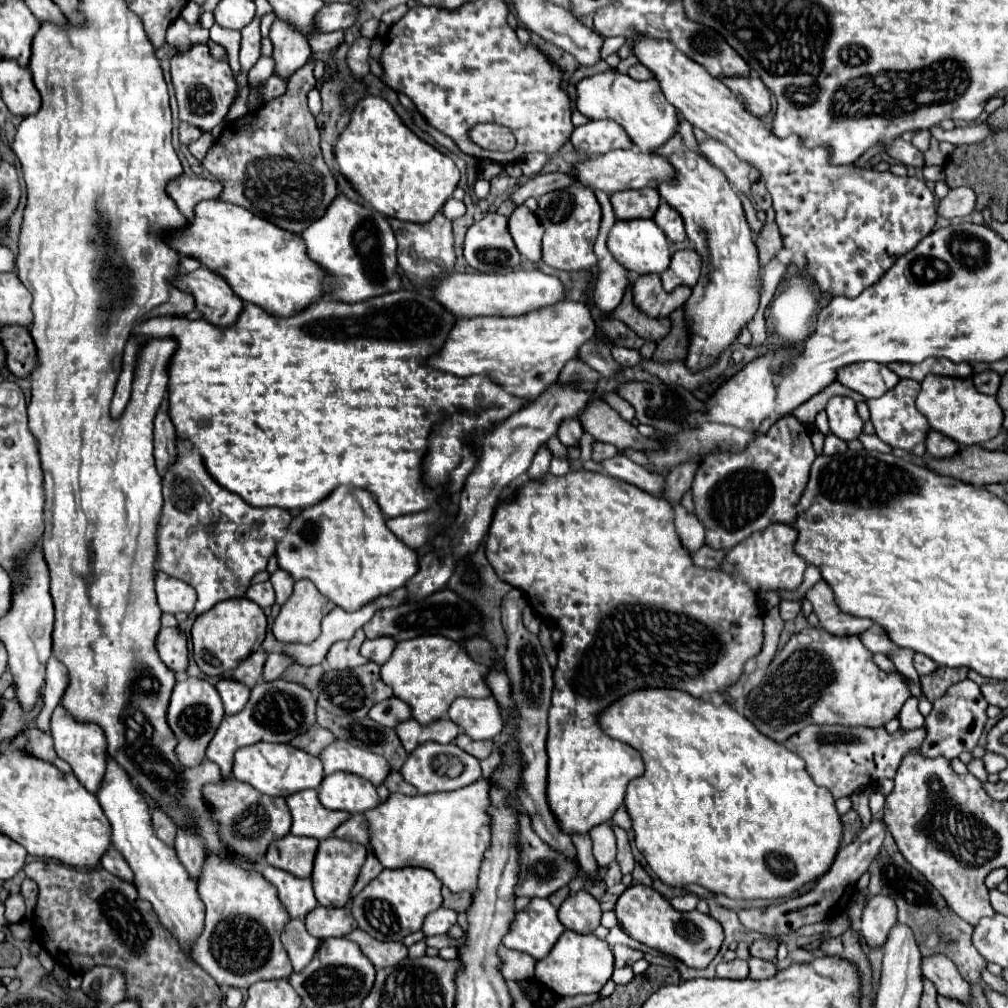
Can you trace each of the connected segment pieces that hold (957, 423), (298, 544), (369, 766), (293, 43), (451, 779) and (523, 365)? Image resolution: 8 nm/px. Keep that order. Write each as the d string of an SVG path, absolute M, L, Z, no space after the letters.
M926 375L922 381L920 395L916 399L916 409L928 419L930 427L940 431L942 435L954 439L958 445L982 445L994 439L1002 429L1002 409L996 397L982 395L976 391L970 377L940 377L940 375Z
M342 485L336 487L334 493L322 503L306 507L292 519L288 533L276 547L280 569L288 571L296 581L304 577L310 579L324 597L346 611L358 611L374 599L380 599L382 595L390 595L396 589L404 587L418 573L418 555L386 527L386 517L382 515L380 505L374 499L376 497L366 489Z
M340 739L334 741L332 747L326 747L320 759L324 763L326 775L336 773L336 771L348 771L348 773L368 779L374 787L380 787L390 775L390 765L382 755L354 747Z
M276 19L270 29L270 41L274 45L274 75L290 81L294 71L310 59L310 45L306 39L302 39L302 35L294 35L294 31L290 31L290 27L286 27L286 23L282 23L280 19Z
M424 743L414 753L408 755L406 763L400 769L406 783L414 785L418 793L436 793L436 791L456 791L480 779L480 765L478 759L468 755L466 751L458 749L458 745L442 745L442 743Z
M562 301L556 307L546 307L518 319L502 317L462 317L456 321L440 353L432 355L428 365L458 377L486 375L508 393L534 401L554 379L562 367L578 357L580 347L594 339L596 323L588 303Z

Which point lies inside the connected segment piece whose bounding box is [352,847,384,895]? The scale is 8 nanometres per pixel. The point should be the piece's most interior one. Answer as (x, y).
(371, 868)

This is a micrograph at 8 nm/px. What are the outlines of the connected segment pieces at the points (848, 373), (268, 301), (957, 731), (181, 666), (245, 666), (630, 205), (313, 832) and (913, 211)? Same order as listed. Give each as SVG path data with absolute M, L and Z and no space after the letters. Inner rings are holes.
M854 363L836 373L836 381L864 397L880 397L892 389L900 379L880 363Z
M202 201L196 207L196 217L186 231L178 231L170 239L182 255L202 261L210 271L226 277L240 299L262 307L278 317L292 317L324 297L324 279L328 277L306 253L302 235L280 229L238 205L216 201Z
M964 679L960 683L956 683L954 687L950 687L946 691L944 697L936 699L934 701L934 707L932 707L932 713L926 717L926 729L928 729L928 737L924 739L922 747L920 747L920 753L924 757L958 757L962 751L972 751L982 735L982 729L984 729L984 723L986 723L986 699L980 691L980 687L970 681L970 679Z
M164 627L156 637L156 651L172 671L186 671L188 667L188 641L178 627Z
M264 649L254 651L248 659L244 659L234 671L232 671L232 679L254 687L254 683L258 683L262 679L262 671L264 671L264 663L266 663L268 653Z
M654 187L616 191L610 195L610 201L618 219L648 219L660 205L660 193Z
M312 789L298 791L286 797L286 803L292 813L292 835L314 837L318 841L328 839L346 819L350 813L344 811L328 811L318 803L318 795Z
M640 39L640 41L634 43L632 49L634 49L634 55L638 57L638 61L640 61L642 65L650 67L650 71L654 71L654 77L660 81L662 93L664 93L666 99L680 111L680 115L682 115L684 119L688 119L694 127L700 127L700 129L702 129L704 133L708 133L712 139L716 139L716 141L724 143L726 147L730 147L730 149L738 155L738 159L746 161L750 167L754 167L754 169L760 171L760 177L762 177L762 181L766 183L768 193L770 193L770 197L772 197L772 205L774 205L774 211L776 211L776 225L778 225L778 229L780 229L782 243L784 243L786 249L792 251L792 263L798 267L800 275L812 277L820 291L830 293L832 297L838 297L838 295L858 297L860 291L864 291L864 289L870 287L872 283L878 283L878 279L894 265L894 261L896 261L898 257L902 257L904 253L912 251L928 233L932 233L932 229L934 229L934 225L936 225L936 217L938 217L938 215L936 215L936 205L934 205L934 199L932 199L934 193L926 187L926 183L924 183L922 179L918 179L918 177L908 177L908 175L906 175L906 177L898 177L898 175L894 175L894 173L890 173L890 171L882 171L882 173L880 173L880 171L876 171L876 169L864 169L864 167L856 167L856 165L832 165L832 163L830 163L830 149L828 149L828 151L826 151L826 147L812 147L812 149L810 149L810 147L806 147L806 145L802 143L802 139L800 139L798 135L790 135L790 137L786 137L786 139L776 137L776 135L772 133L772 129L766 127L766 123L764 123L760 117L752 115L752 113L744 107L744 103L742 103L722 81L718 81L716 77L712 77L702 65L698 65L698 63L694 63L692 59L688 59L686 55L682 55L682 51L678 51L676 47L672 47L668 41Z

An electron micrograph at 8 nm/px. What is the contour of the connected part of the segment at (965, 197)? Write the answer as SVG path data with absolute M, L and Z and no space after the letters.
M956 187L950 189L950 193L944 199L940 199L938 215L944 219L958 219L970 215L974 207L976 207L974 191L970 187Z

